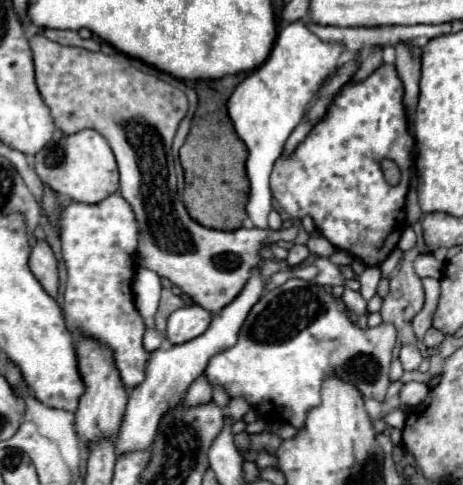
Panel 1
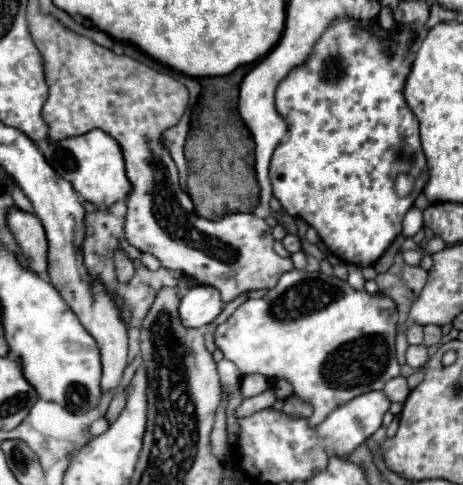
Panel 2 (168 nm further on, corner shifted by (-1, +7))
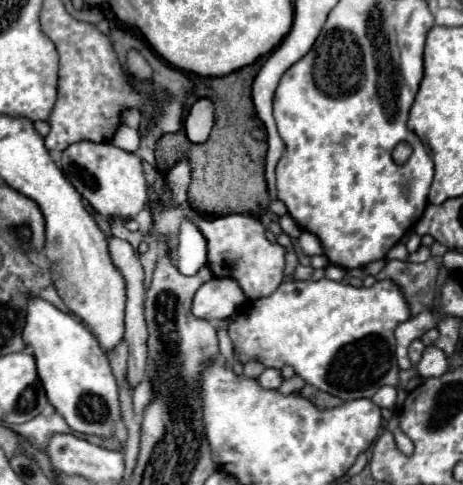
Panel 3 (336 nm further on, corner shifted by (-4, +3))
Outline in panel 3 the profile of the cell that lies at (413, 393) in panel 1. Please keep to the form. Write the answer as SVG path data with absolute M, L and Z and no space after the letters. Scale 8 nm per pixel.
M385 386L385 388L379 388L373 398L371 398L379 408L389 408L393 410L395 408L395 400L397 400L397 390L393 386Z

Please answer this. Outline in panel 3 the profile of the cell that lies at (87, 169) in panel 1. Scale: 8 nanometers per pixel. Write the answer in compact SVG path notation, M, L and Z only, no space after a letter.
M77 142L61 152L59 166L67 174L67 180L77 188L77 192L91 204L91 208L105 218L131 220L147 206L149 196L143 164L131 152L125 152L109 142Z

